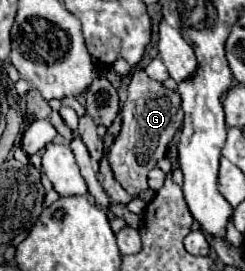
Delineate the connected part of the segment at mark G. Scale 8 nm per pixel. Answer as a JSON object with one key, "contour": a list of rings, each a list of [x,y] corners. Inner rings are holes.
{"contour":[[[137,70],[129,82],[129,94],[123,104],[123,126],[121,134],[115,138],[113,146],[107,152],[111,170],[119,184],[129,194],[139,194],[147,190],[147,172],[165,156],[167,144],[183,124],[181,98],[177,92],[167,90],[161,82],[149,78],[145,70]],[[143,152],[143,156],[141,156]]]}

